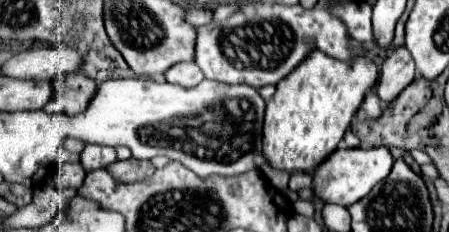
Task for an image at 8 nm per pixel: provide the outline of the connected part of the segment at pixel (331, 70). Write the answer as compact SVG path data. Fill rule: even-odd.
M318 51L312 53L288 79L282 79L276 85L274 97L266 103L266 119L264 119L264 137L262 137L262 157L264 161L274 167L282 169L288 173L294 171L304 171L310 173L314 171L320 163L324 163L336 149L338 143L342 141L346 127L350 125L356 109L360 107L364 99L364 91L368 91L378 77L378 69L374 63L370 63L364 57L358 57L354 63L344 63L330 59L328 55L320 55Z

